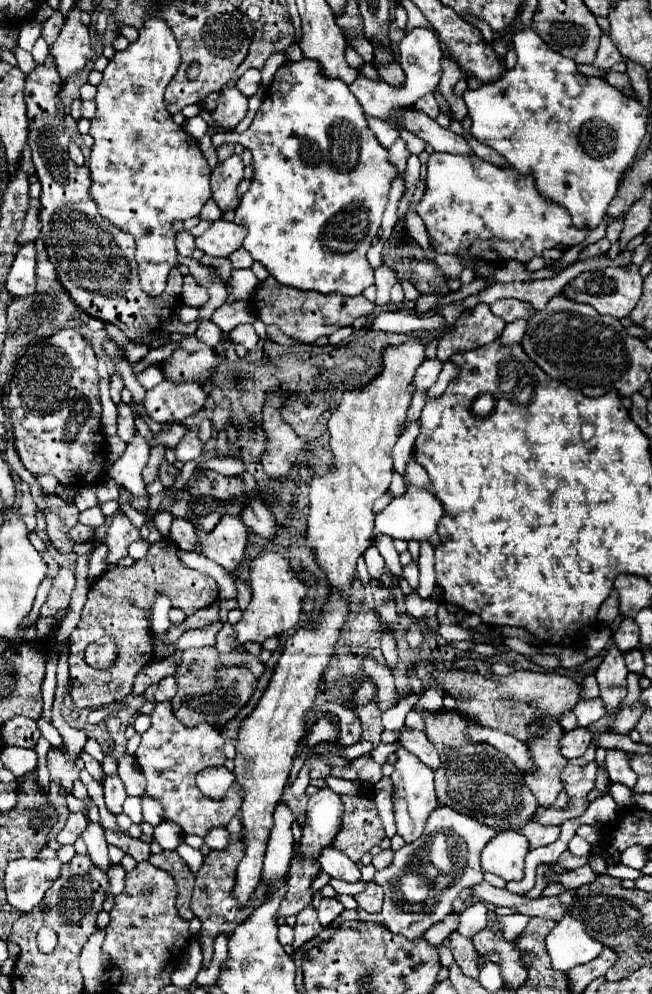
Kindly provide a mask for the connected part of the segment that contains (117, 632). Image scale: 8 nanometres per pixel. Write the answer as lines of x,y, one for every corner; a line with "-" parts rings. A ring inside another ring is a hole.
160,540
150,544
148,554
142,560
136,560
130,568
110,568
106,570
88,592
88,600
82,610
82,618
74,632
70,634
70,696
78,708
100,708
122,700
132,692
134,676
152,660
152,636
146,610
152,608
154,594
164,592
170,596
172,606
194,614
200,608
206,608
218,598
218,584
212,576
188,568
178,558
178,546
172,540
-
102,636
116,636
118,658
110,668
92,668
84,664
84,650
88,644

